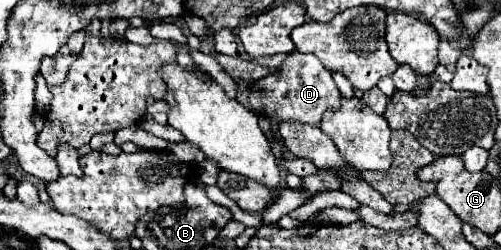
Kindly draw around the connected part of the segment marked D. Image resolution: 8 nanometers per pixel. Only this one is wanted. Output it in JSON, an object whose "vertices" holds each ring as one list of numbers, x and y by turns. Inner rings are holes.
{"vertices":[[297,50,287,54,277,72,267,74,257,82,259,84,253,84,253,88,249,90,251,112,255,112,257,116,267,116,277,124,301,122,317,126,327,110,337,110,341,106,341,92,337,90,331,72,325,70,323,64,311,54,301,54]]}

